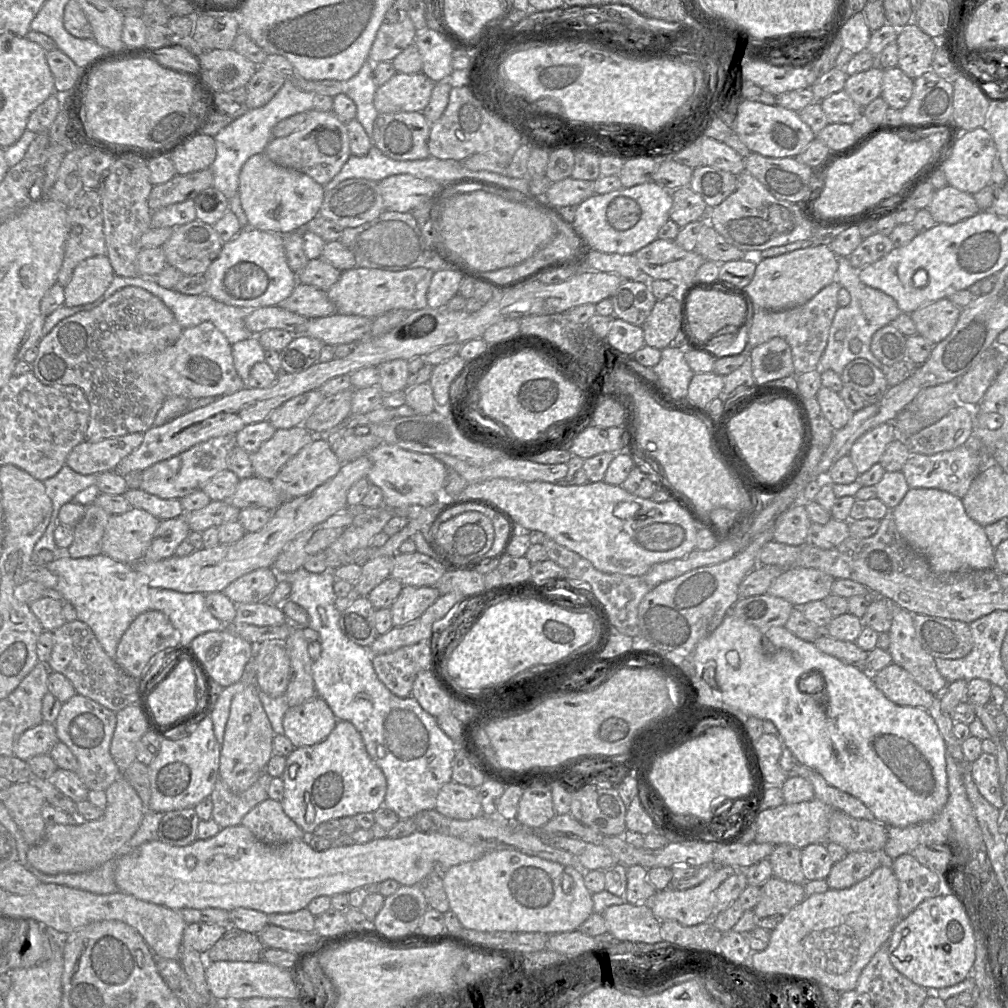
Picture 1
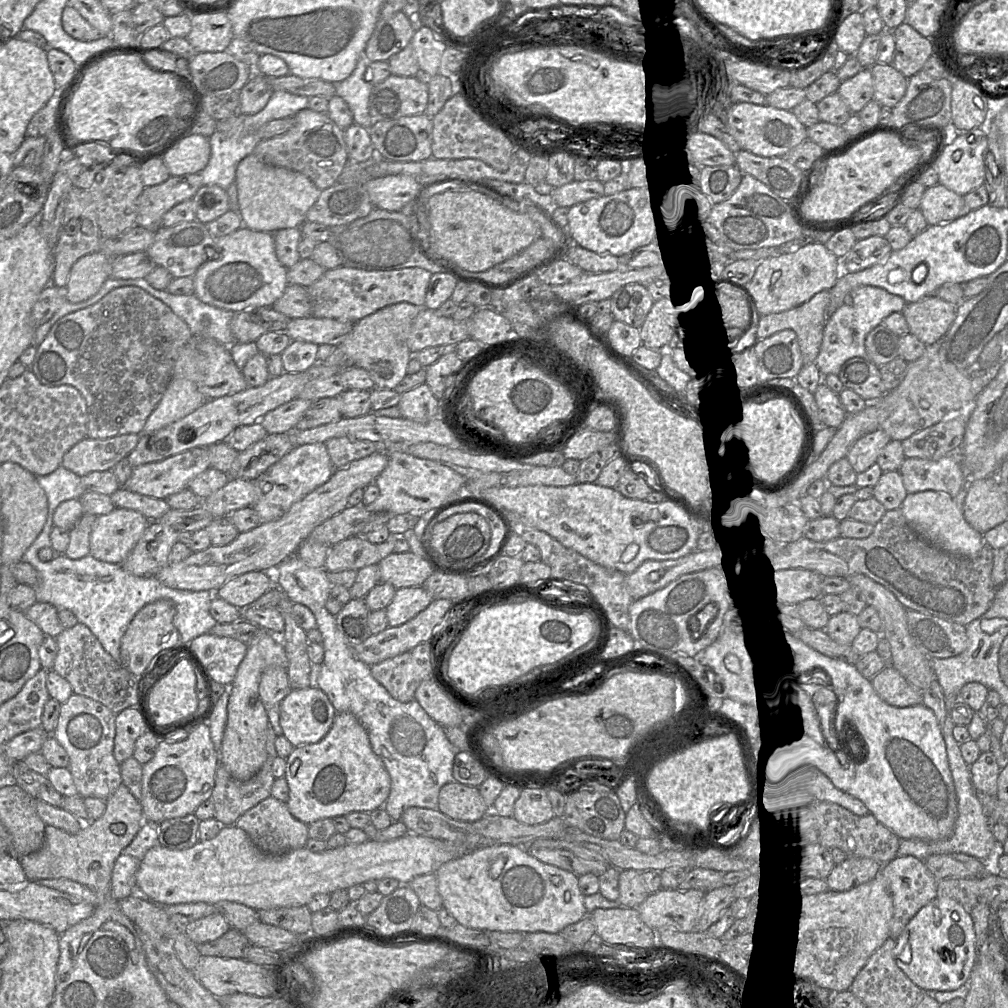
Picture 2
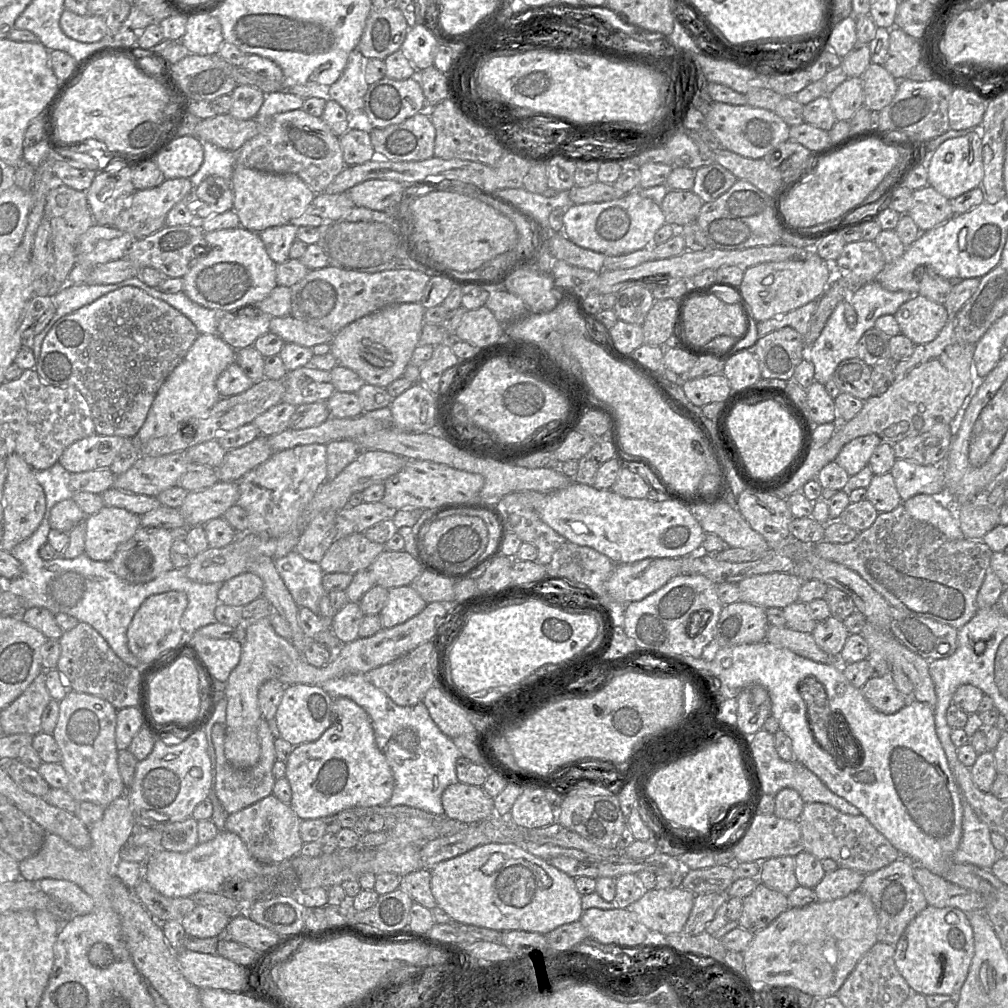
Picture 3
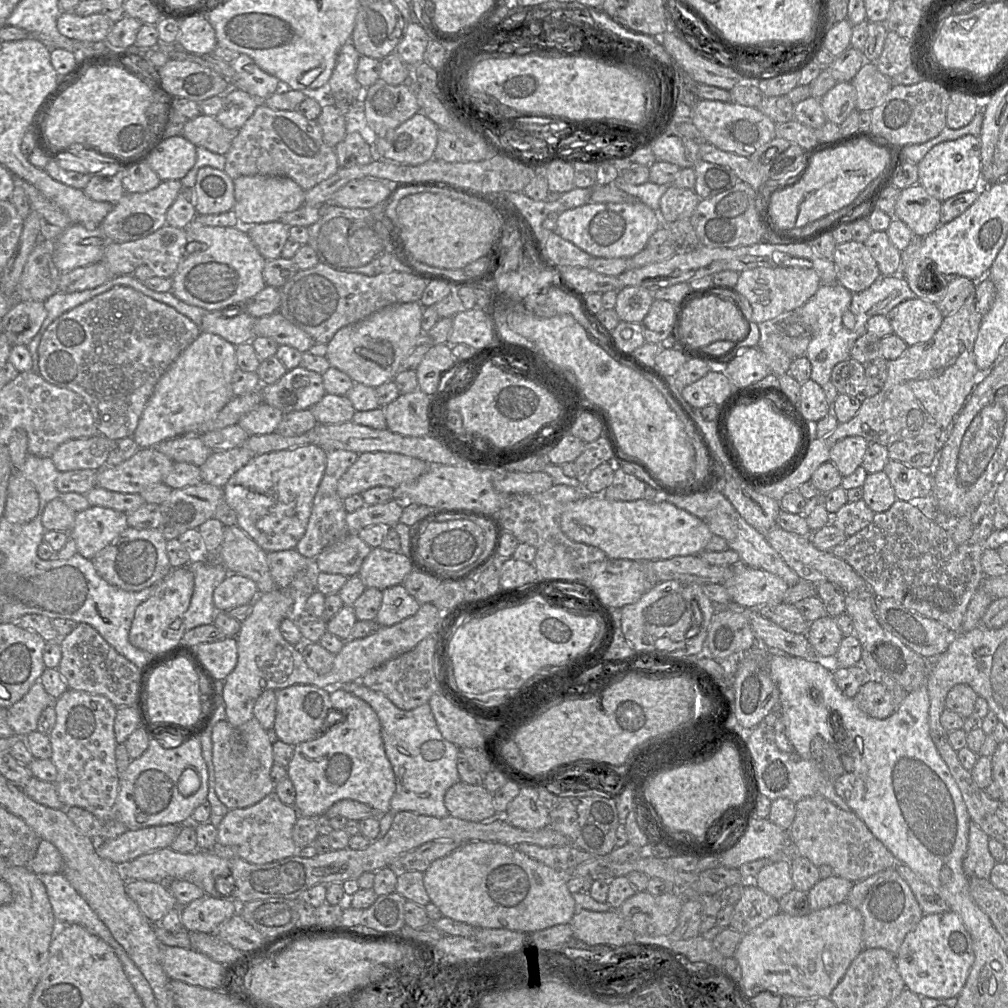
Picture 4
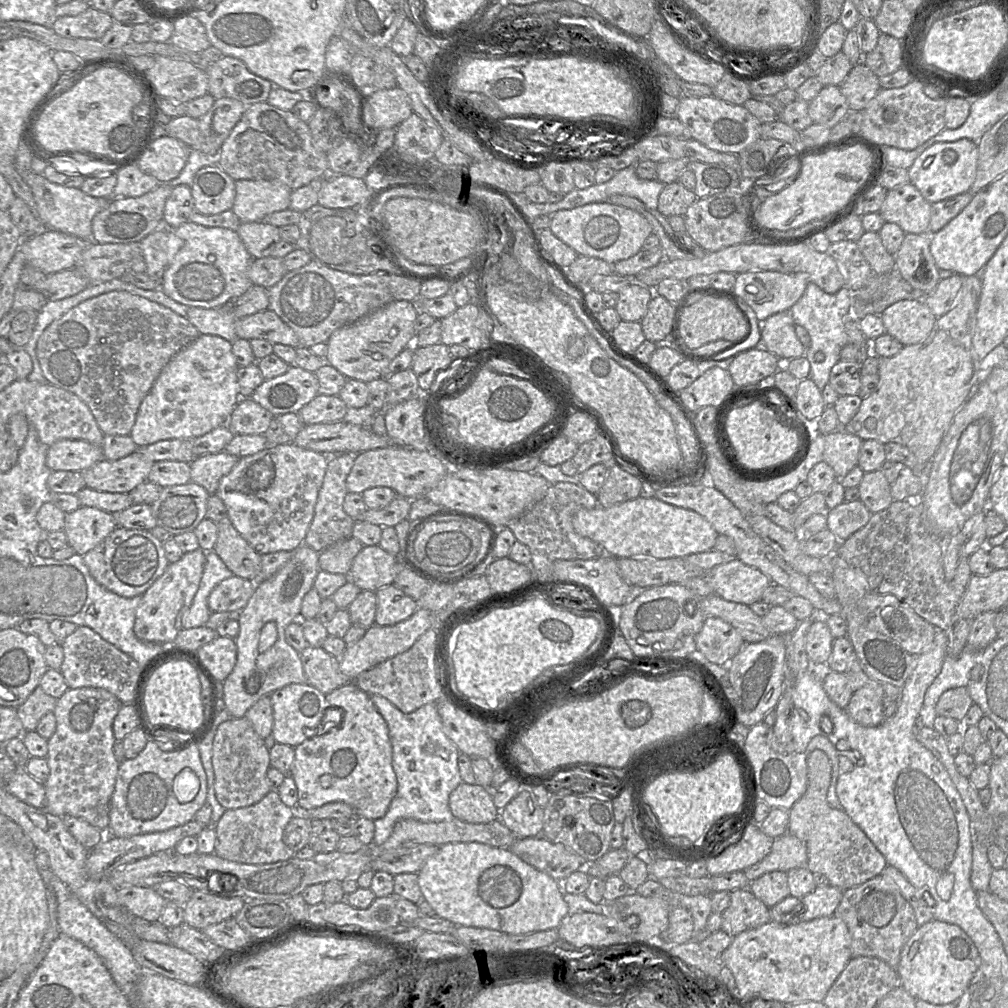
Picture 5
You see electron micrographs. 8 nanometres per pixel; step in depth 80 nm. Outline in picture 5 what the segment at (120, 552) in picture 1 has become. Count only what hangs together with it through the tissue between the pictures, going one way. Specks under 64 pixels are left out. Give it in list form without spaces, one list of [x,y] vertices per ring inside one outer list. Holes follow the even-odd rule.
[[[81,506],[66,513],[64,533],[68,545],[75,553],[83,556],[100,544],[117,528],[113,515],[94,507]]]

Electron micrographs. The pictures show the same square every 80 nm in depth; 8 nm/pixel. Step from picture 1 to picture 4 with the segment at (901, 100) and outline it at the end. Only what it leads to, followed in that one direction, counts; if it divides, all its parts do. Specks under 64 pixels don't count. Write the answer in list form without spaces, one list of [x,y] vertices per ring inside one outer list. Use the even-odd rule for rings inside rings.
[[[865,62],[850,81],[856,91],[856,110],[871,111],[881,105],[892,85],[873,62]]]

